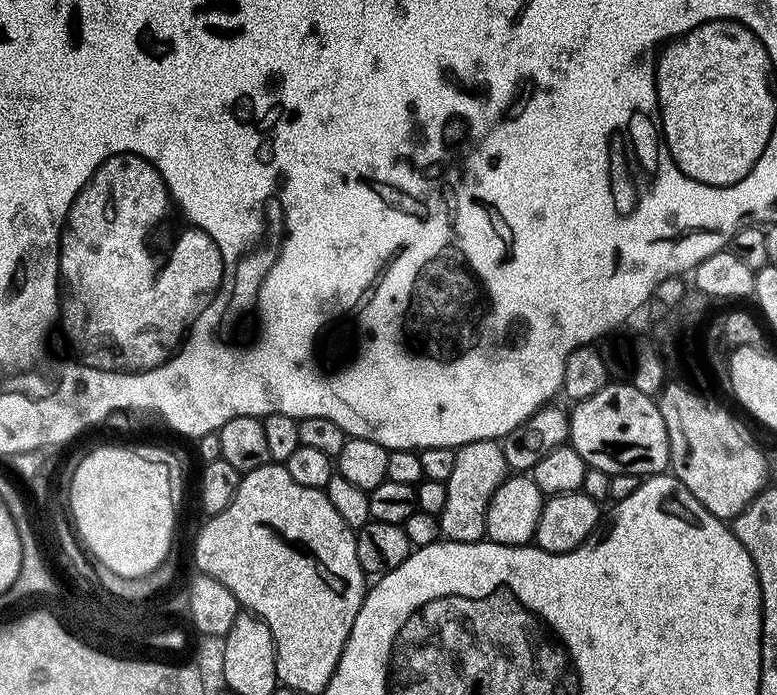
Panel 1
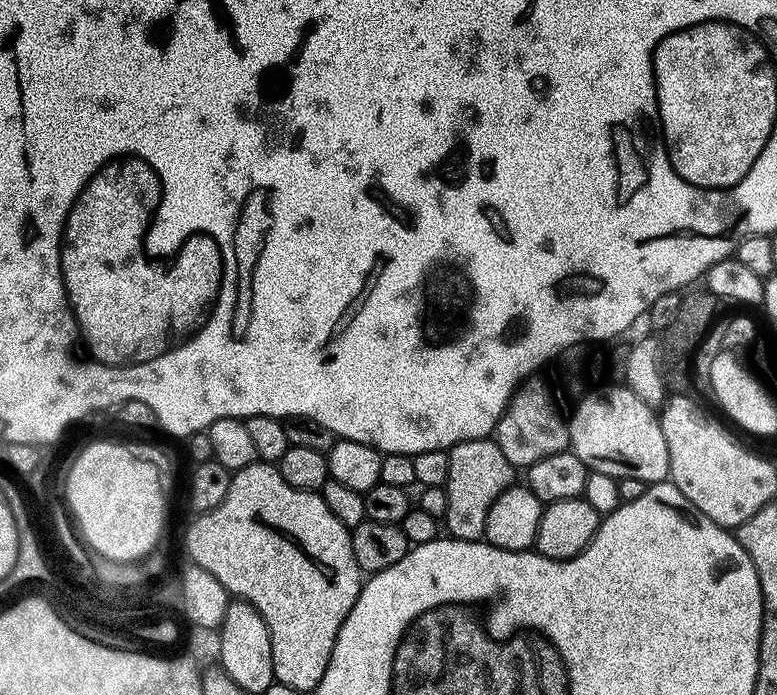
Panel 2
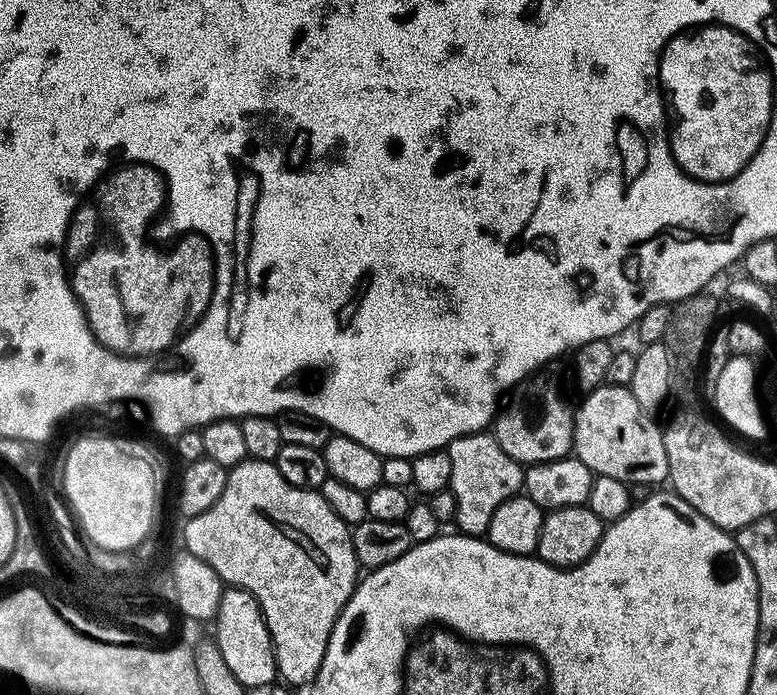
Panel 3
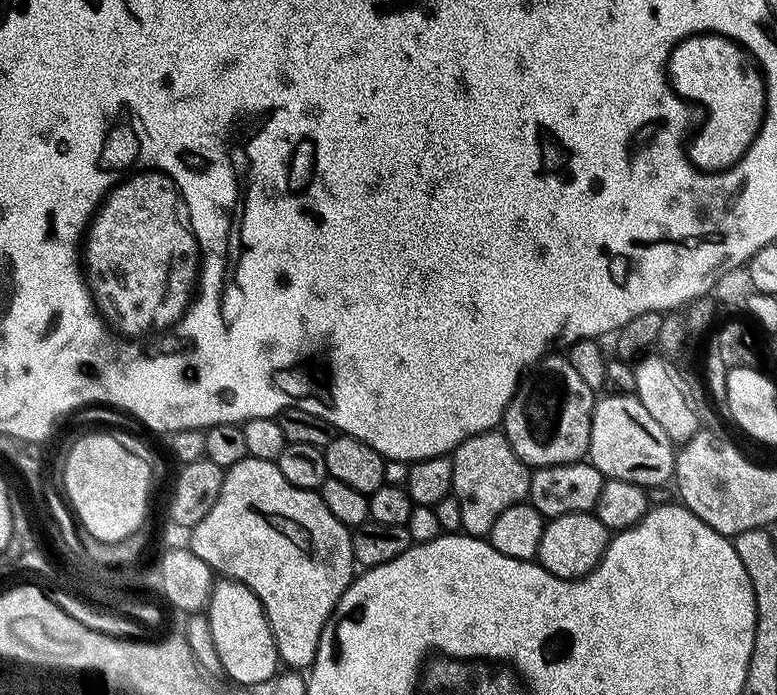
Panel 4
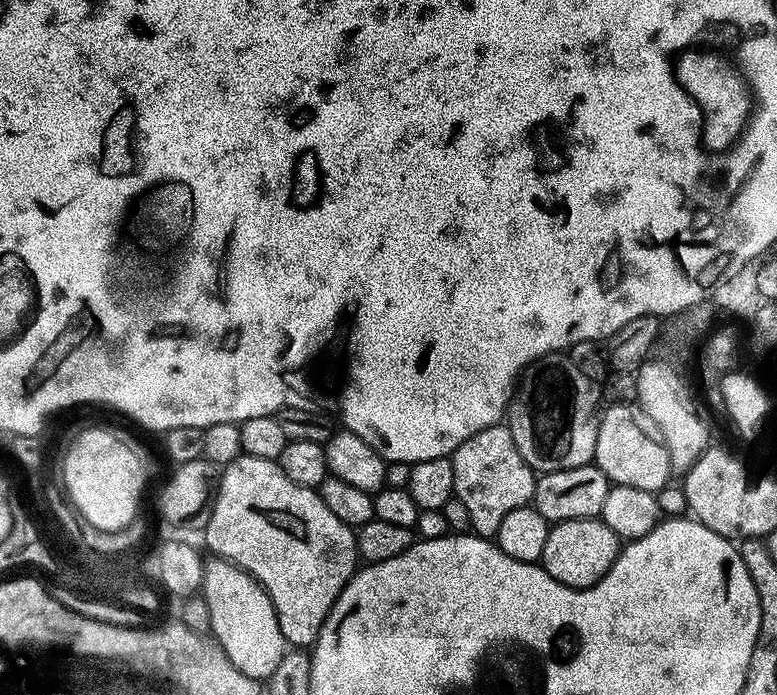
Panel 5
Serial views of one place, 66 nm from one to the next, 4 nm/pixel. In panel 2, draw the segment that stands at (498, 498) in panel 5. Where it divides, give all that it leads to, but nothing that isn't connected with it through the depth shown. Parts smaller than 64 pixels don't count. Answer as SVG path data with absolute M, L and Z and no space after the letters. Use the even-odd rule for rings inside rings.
M495 439L464 440L448 452L450 478L447 482L448 509L442 521L447 535L454 540L479 541L484 535L486 514L507 488L513 487L514 465L506 458Z

